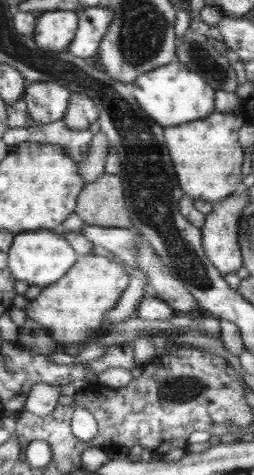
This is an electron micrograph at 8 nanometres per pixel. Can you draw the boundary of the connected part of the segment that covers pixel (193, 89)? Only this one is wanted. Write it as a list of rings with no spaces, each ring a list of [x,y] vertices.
[[[176,60],[143,73],[129,87],[143,111],[164,129],[207,118],[214,112],[215,90],[199,73]]]

